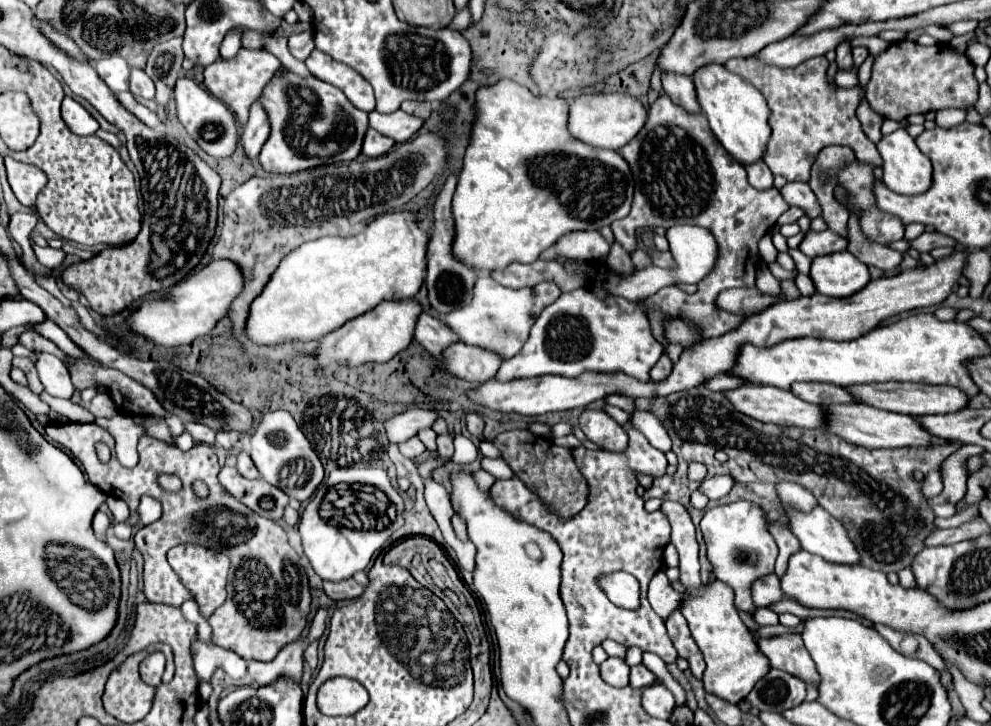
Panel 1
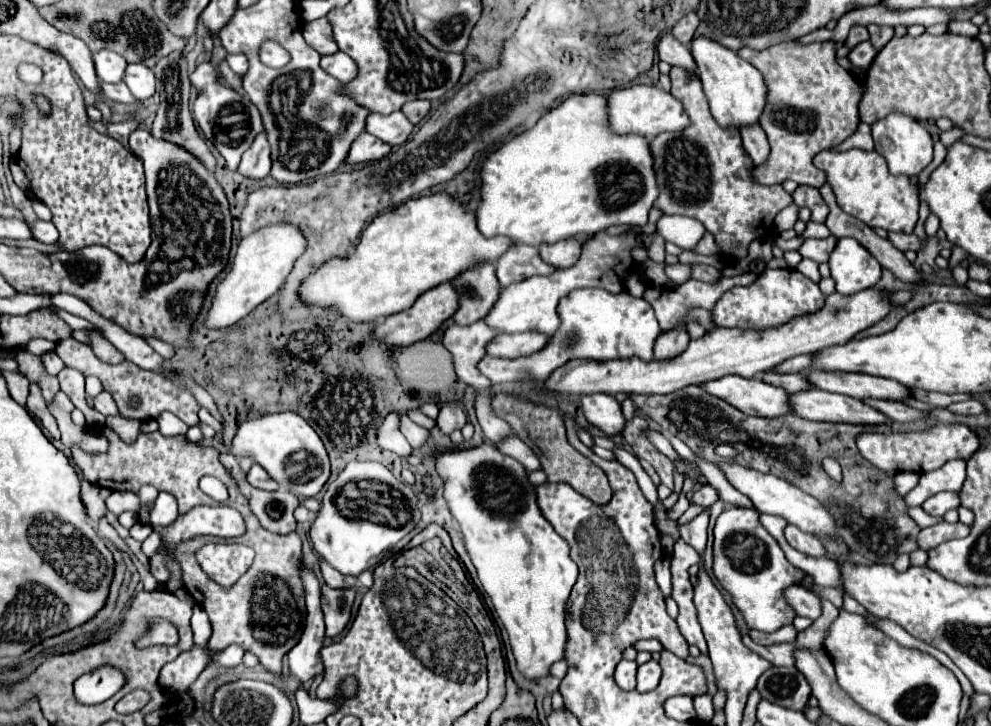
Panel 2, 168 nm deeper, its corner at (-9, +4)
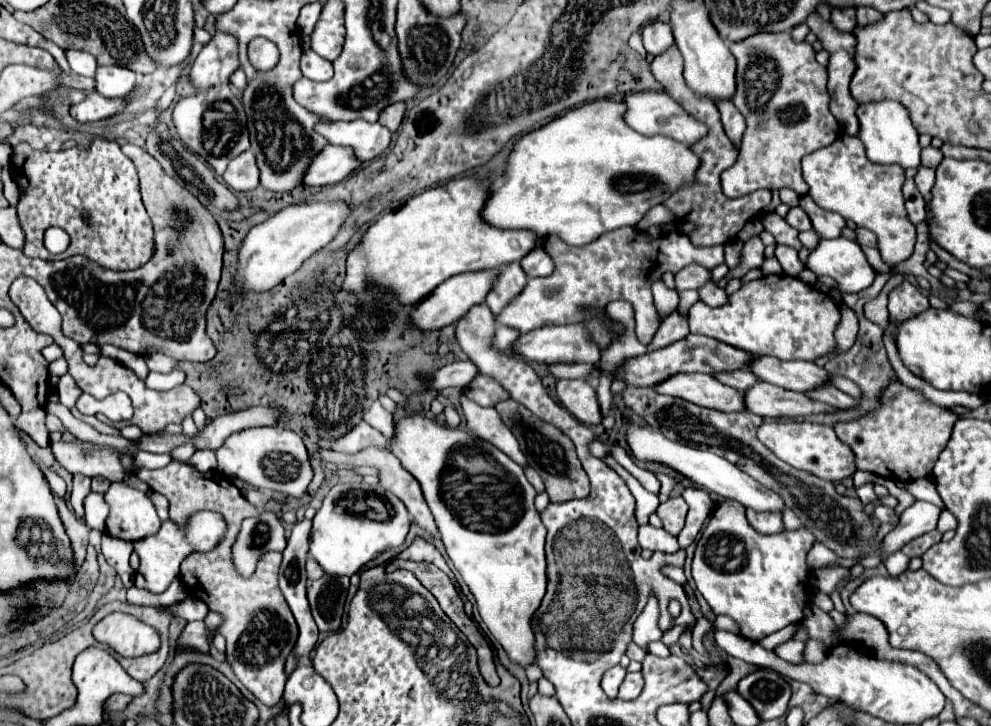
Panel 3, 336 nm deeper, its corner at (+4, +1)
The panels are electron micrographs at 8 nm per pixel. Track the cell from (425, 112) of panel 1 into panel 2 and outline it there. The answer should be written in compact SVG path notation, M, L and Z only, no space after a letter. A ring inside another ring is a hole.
M410 101L410 103L406 103L400 111L416 125L416 123L420 123L420 121L426 117L426 113L430 111L430 101Z

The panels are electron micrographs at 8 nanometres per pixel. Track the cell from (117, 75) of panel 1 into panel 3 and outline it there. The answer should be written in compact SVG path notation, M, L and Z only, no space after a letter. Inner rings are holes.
M67 50L67 60L69 60L73 74L89 76L89 78L95 76L95 70L99 66L97 58L89 52L83 52L83 50Z

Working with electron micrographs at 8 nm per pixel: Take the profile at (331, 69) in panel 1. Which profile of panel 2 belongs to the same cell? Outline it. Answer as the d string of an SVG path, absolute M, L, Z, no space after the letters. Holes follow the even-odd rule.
M342 51L322 57L320 67L326 73L330 73L334 79L342 81L342 83L348 83L348 81L352 81L356 77L356 63Z

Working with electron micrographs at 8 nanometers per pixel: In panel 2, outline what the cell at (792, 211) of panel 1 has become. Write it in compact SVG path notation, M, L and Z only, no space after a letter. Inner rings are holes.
M792 203L778 213L778 217L774 219L774 225L778 231L786 231L786 229L792 229L796 221L798 221L798 205Z

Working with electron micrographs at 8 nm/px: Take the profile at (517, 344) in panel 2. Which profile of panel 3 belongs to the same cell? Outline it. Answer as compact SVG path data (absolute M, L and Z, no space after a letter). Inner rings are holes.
M581 324L557 326L557 328L537 328L521 334L513 344L511 352L525 358L527 362L589 362L599 364L601 352L587 342Z

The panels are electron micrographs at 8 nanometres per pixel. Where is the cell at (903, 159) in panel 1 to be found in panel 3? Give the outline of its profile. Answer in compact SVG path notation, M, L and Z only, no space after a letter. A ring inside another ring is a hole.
M871 102L857 108L859 118L859 140L865 146L867 158L875 164L899 164L901 168L917 168L921 164L919 134L913 128L907 108L899 102Z

